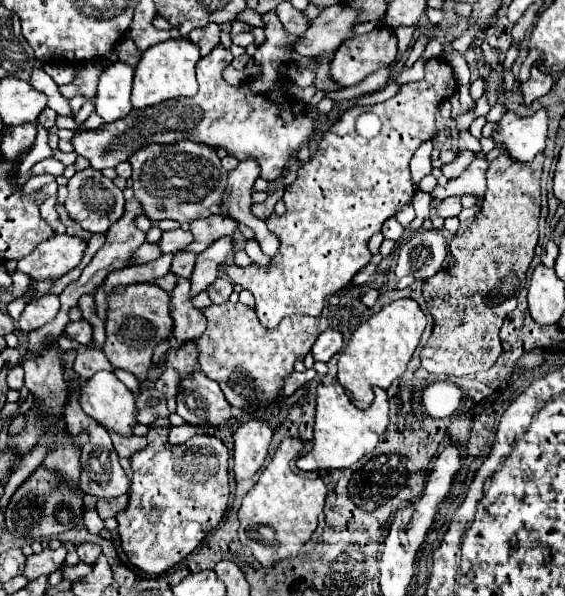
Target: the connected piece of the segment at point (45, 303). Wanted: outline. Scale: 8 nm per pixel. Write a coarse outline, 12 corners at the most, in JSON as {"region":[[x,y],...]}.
{"region":[[55,295],[27,303],[19,319],[25,333],[53,321],[59,311]]}

